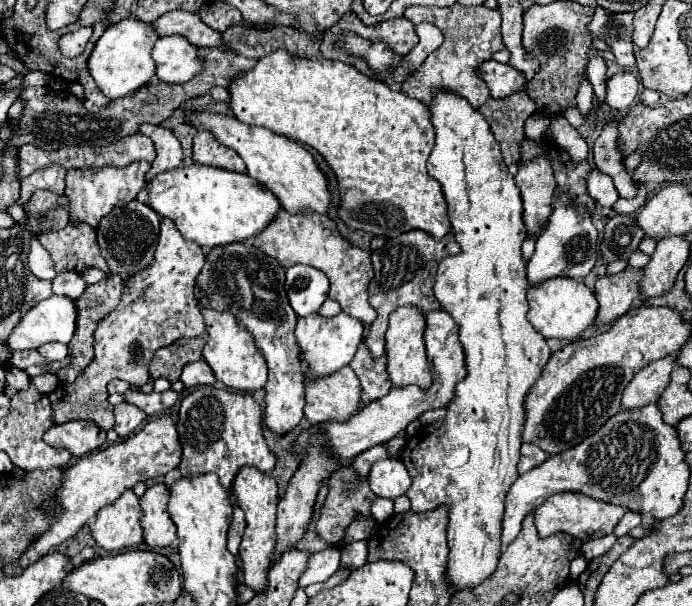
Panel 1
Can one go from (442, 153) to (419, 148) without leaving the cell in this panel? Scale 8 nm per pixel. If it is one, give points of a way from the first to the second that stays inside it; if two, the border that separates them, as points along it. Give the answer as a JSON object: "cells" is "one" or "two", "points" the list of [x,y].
{"cells":"two","points":[[430,112],[431,122],[435,131],[435,145],[427,162],[427,172],[430,177],[436,179],[442,186],[442,193],[444,194],[447,208]]}

